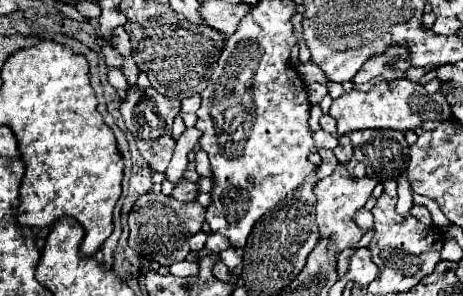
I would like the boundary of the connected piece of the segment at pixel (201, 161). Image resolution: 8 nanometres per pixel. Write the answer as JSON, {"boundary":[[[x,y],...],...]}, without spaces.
{"boundary":[[[199,151],[199,153],[197,153],[195,169],[197,169],[197,173],[199,173],[199,175],[203,175],[203,177],[211,177],[211,175],[213,175],[213,171],[211,171],[211,167],[209,167],[209,159],[207,159],[207,153],[205,153],[205,151]]]}

